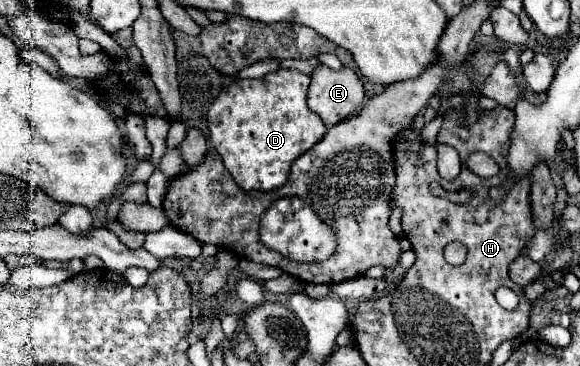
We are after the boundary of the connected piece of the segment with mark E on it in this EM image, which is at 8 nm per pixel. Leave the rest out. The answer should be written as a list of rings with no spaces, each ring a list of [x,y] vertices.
[[[326,65],[316,67],[316,71],[312,71],[312,83],[308,89],[308,107],[320,115],[320,119],[324,121],[326,127],[338,125],[340,121],[348,119],[350,115],[356,113],[356,109],[360,107],[360,103],[364,101],[366,93],[364,93],[364,83],[358,77],[358,73],[354,69],[342,67],[340,71],[332,71]]]

